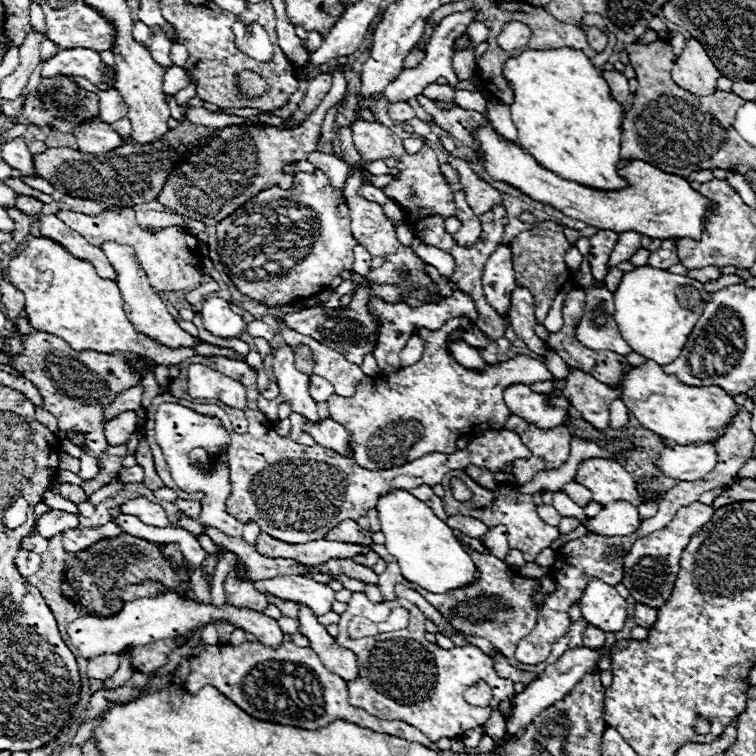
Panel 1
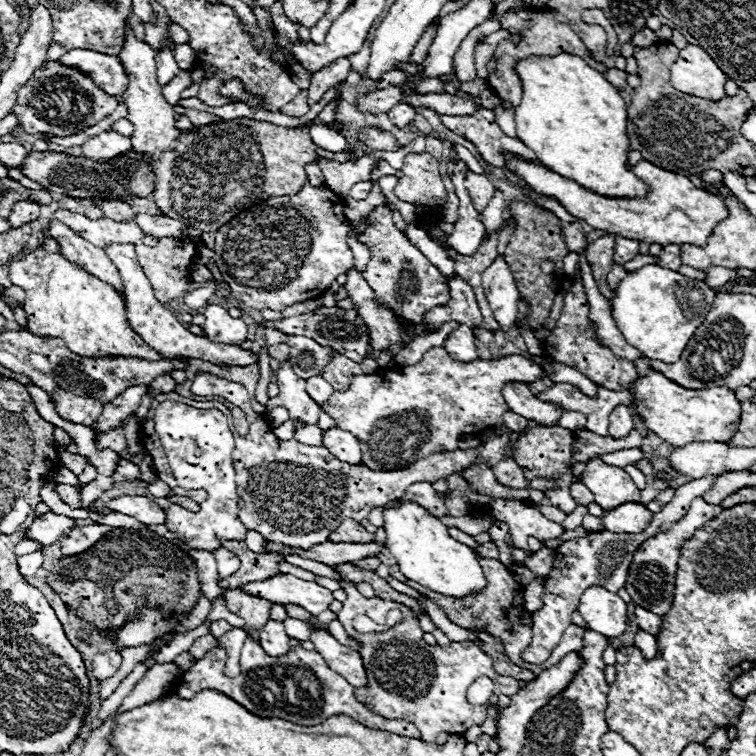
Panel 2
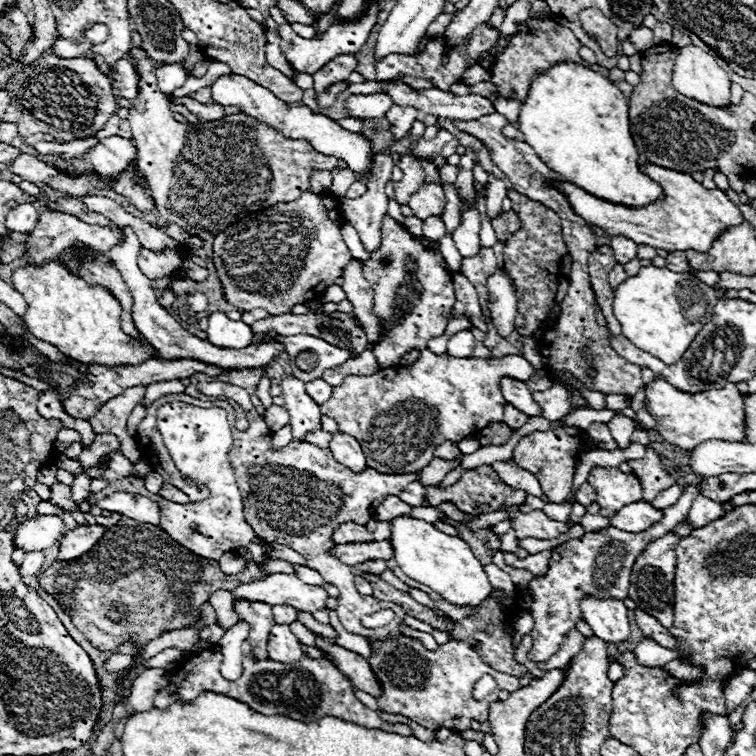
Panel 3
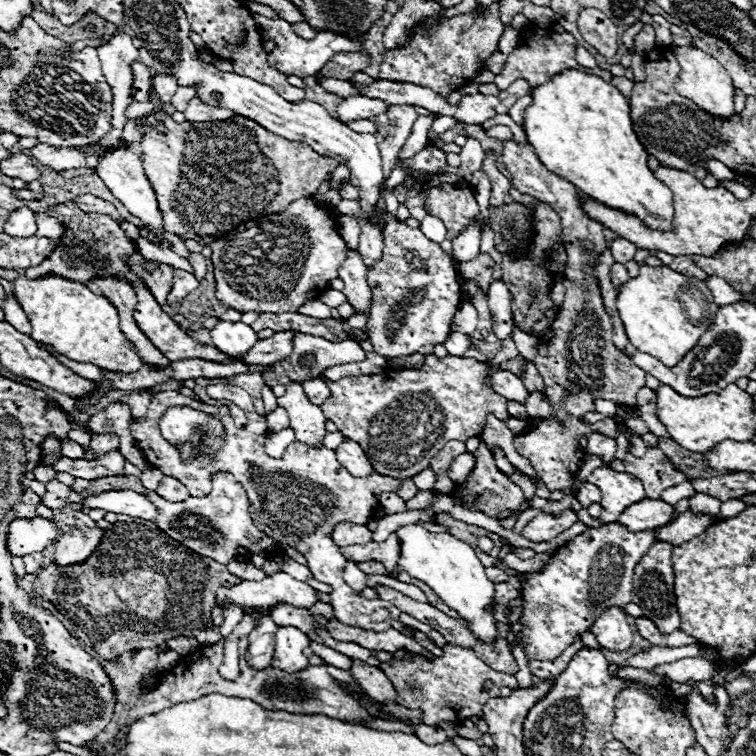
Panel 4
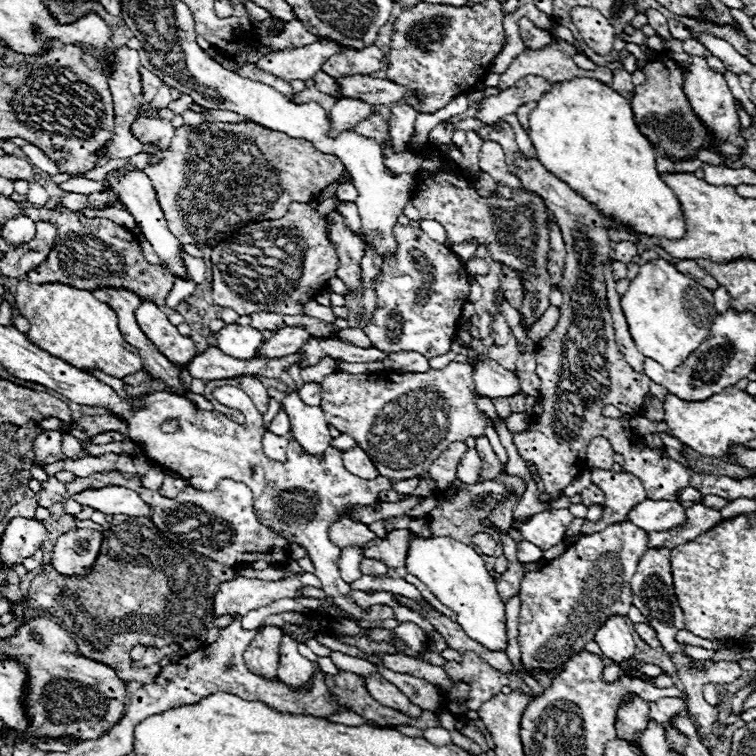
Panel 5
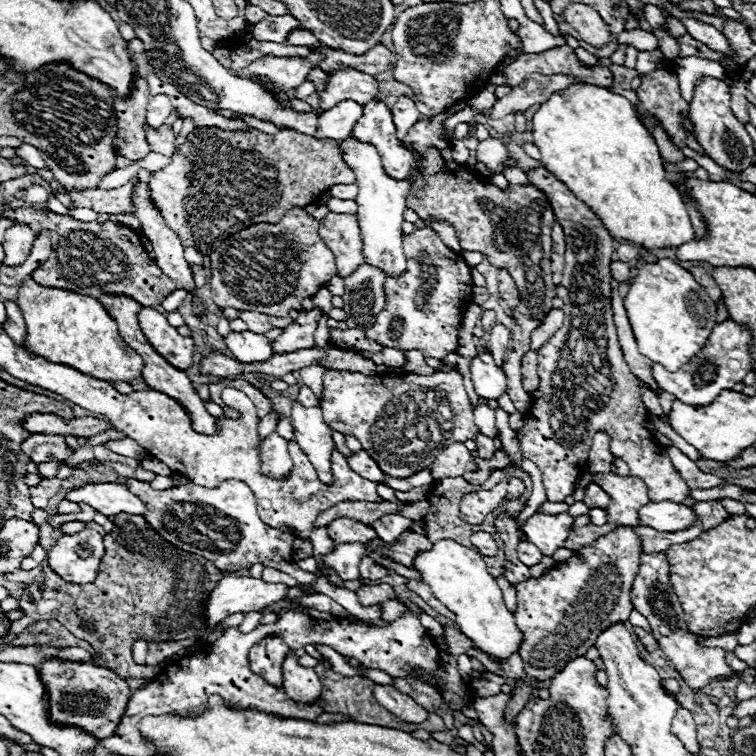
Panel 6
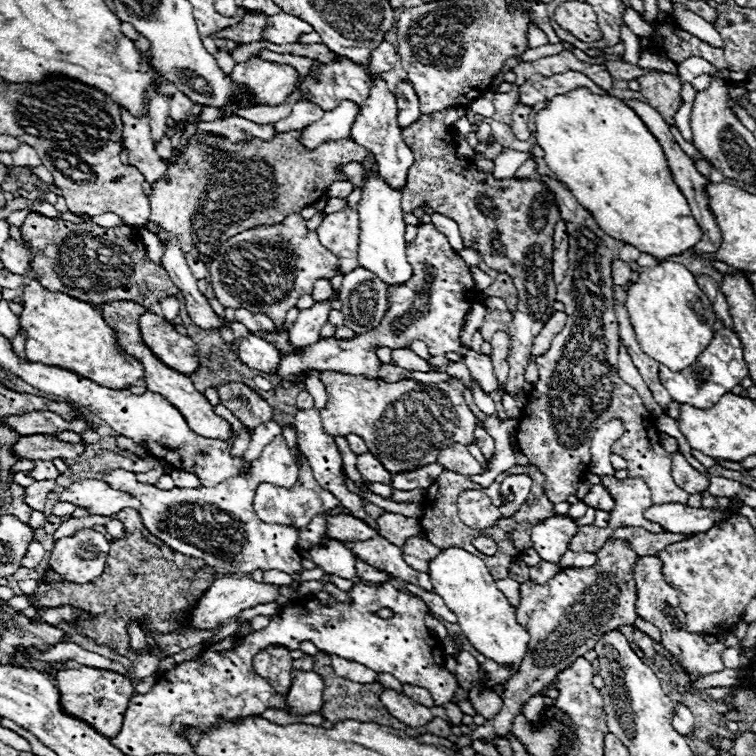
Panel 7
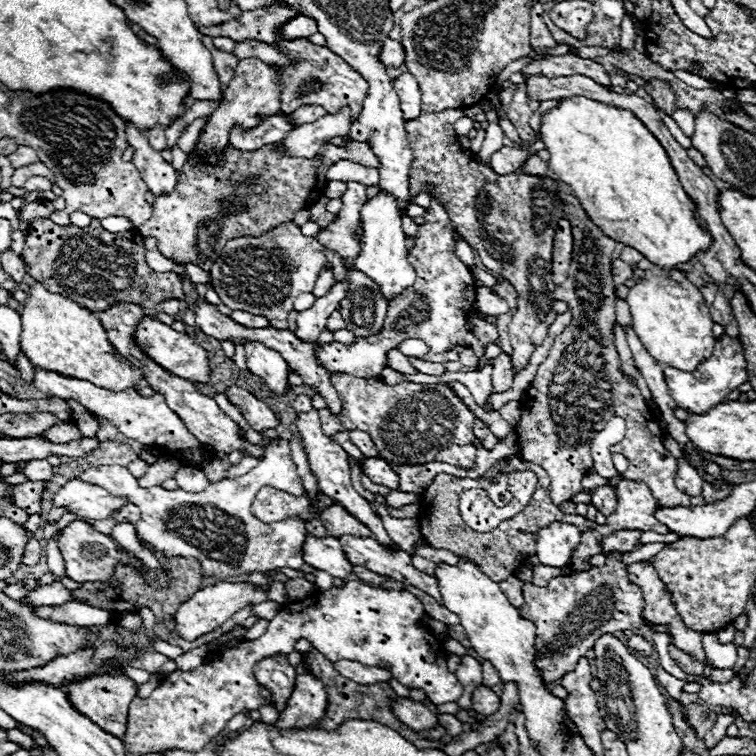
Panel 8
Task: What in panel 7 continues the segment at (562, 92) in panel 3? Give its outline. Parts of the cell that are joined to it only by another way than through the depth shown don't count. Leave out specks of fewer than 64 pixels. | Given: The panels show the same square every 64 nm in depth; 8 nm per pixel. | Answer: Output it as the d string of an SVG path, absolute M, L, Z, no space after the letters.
M574 88L570 90L568 94L562 94L562 96L556 96L552 100L546 102L546 108L542 108L536 116L534 116L534 122L536 122L536 130L534 130L534 138L536 138L536 144L544 150L544 162L546 166L554 172L554 176L566 184L566 188L578 198L578 202L582 202L582 206L586 206L586 210L590 210L590 214L594 214L594 218L598 218L598 226L602 226L602 230L606 230L606 234L610 234L614 240L620 240L624 244L630 244L646 254L652 254L656 256L658 260L664 260L666 256L672 256L672 254L682 254L690 248L694 248L694 244L700 240L700 228L696 224L696 220L692 218L692 212L686 204L686 198L682 196L682 192L678 190L678 186L674 184L672 180L672 174L668 170L668 164L666 164L666 156L662 152L662 146L658 144L658 140L650 134L650 130L644 126L644 122L638 118L638 114L624 104L622 98L616 98L616 96L610 96L610 94L592 94L588 88Z

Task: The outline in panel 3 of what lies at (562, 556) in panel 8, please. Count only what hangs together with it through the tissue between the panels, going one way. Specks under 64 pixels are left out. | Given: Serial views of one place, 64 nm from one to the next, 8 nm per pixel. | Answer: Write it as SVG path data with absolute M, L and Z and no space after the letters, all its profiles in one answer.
M500 506L500 510L508 510L508 520L516 532L516 538L538 538L538 540L552 540L560 534L568 532L564 522L550 520L542 510L520 512L518 506Z

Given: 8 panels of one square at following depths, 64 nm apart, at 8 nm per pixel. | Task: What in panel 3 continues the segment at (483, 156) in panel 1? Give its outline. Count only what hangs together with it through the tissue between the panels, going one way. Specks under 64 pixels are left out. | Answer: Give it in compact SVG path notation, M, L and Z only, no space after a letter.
M642 164L640 172L652 178L664 190L664 198L648 206L622 206L602 198L594 198L586 190L570 182L558 182L556 188L568 198L572 210L582 216L588 224L606 230L608 234L626 236L636 244L648 244L662 250L710 250L714 238L726 228L742 222L740 210L726 198L722 190L706 190L702 184L692 180L690 174L678 174L654 164Z

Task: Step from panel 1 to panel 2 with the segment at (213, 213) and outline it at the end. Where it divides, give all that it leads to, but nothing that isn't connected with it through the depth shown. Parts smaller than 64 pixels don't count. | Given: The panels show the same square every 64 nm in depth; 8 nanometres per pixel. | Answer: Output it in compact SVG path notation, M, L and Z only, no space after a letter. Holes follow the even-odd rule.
M126 24L126 38L118 54L118 60L122 62L124 72L128 76L128 88L122 94L122 98L128 106L126 118L134 124L132 148L140 154L146 154L152 160L150 166L154 166L154 172L158 174L158 186L152 198L166 216L182 220L184 224L194 226L202 232L216 232L222 224L226 224L242 210L248 210L250 206L262 202L262 198L296 194L302 188L302 182L306 180L304 166L314 162L316 156L316 144L310 138L308 127L289 128L274 126L270 122L238 118L202 126L194 134L180 134L180 130L174 126L174 108L162 96L162 86L158 84L154 50L146 42L134 38L130 24ZM336 98L336 100L328 102L328 104L326 104L326 108L324 108L324 110L322 110L322 112L320 112L312 122L334 122L334 108L336 108L336 104L338 104L338 102L340 102L340 98Z

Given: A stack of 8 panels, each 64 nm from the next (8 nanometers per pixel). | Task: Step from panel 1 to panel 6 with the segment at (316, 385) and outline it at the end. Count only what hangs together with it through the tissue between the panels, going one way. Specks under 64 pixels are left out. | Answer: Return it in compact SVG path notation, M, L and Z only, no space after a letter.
M302 386L300 392L298 392L298 402L302 402L302 406L318 406L318 398L316 394L308 388L308 386Z

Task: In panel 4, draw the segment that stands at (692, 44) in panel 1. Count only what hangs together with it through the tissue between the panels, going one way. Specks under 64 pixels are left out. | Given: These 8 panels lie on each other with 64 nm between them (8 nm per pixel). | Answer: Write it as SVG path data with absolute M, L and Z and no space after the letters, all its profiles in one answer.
M674 46L674 54L680 64L680 74L674 80L678 94L690 98L696 106L702 106L702 110L706 110L714 116L726 118L726 116L734 114L734 102L732 102L734 86L732 86L730 74L722 68L722 64L696 46Z

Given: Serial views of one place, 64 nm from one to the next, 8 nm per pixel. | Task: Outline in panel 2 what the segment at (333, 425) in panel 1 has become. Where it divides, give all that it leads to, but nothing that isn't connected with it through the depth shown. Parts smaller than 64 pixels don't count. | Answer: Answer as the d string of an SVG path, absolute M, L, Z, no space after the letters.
M332 426L330 430L322 432L322 444L338 460L344 460L350 464L360 464L360 444L350 432L338 430L338 426Z

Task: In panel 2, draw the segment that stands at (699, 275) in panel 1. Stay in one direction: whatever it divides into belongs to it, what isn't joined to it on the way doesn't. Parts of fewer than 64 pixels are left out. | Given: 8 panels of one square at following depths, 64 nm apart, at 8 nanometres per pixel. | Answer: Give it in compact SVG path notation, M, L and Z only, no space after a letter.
M708 268L706 270L706 278L704 278L704 282L710 286L710 288L716 288L716 286L722 286L722 284L726 284L728 280L732 280L732 278L736 278L738 274L734 272L734 270L726 270L726 268Z

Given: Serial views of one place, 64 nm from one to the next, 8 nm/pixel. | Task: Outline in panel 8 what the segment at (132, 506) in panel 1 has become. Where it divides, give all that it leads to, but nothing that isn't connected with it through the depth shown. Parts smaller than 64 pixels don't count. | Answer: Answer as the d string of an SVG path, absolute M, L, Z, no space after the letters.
M74 478L56 492L52 504L68 506L72 514L78 514L88 520L102 520L112 516L122 506L126 506L128 500L110 494L98 484L90 484L90 482Z

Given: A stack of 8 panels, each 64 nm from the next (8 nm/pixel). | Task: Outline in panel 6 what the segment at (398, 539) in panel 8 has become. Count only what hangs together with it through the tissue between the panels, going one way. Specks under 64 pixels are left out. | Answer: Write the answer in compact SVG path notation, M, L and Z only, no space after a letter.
M392 514L392 516L384 516L384 518L376 520L376 522L372 524L372 528L374 528L374 532L378 534L378 538L382 538L384 542L392 542L394 538L400 536L402 530L408 530L410 524L412 524L410 518Z

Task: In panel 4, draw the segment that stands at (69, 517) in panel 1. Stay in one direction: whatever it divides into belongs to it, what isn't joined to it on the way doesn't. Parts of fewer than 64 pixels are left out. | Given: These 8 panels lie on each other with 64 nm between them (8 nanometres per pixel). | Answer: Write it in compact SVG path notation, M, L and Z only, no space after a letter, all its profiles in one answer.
M20 518L8 526L8 550L16 556L42 552L58 538L56 522L48 518Z

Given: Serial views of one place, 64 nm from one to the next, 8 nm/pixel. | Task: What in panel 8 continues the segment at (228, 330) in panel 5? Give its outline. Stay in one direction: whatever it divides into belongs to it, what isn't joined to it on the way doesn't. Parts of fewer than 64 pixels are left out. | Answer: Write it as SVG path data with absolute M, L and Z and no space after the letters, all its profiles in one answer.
M246 342L244 344L244 358L250 372L268 384L270 390L276 394L284 394L288 388L288 372L286 360L272 348L264 346L262 342Z

